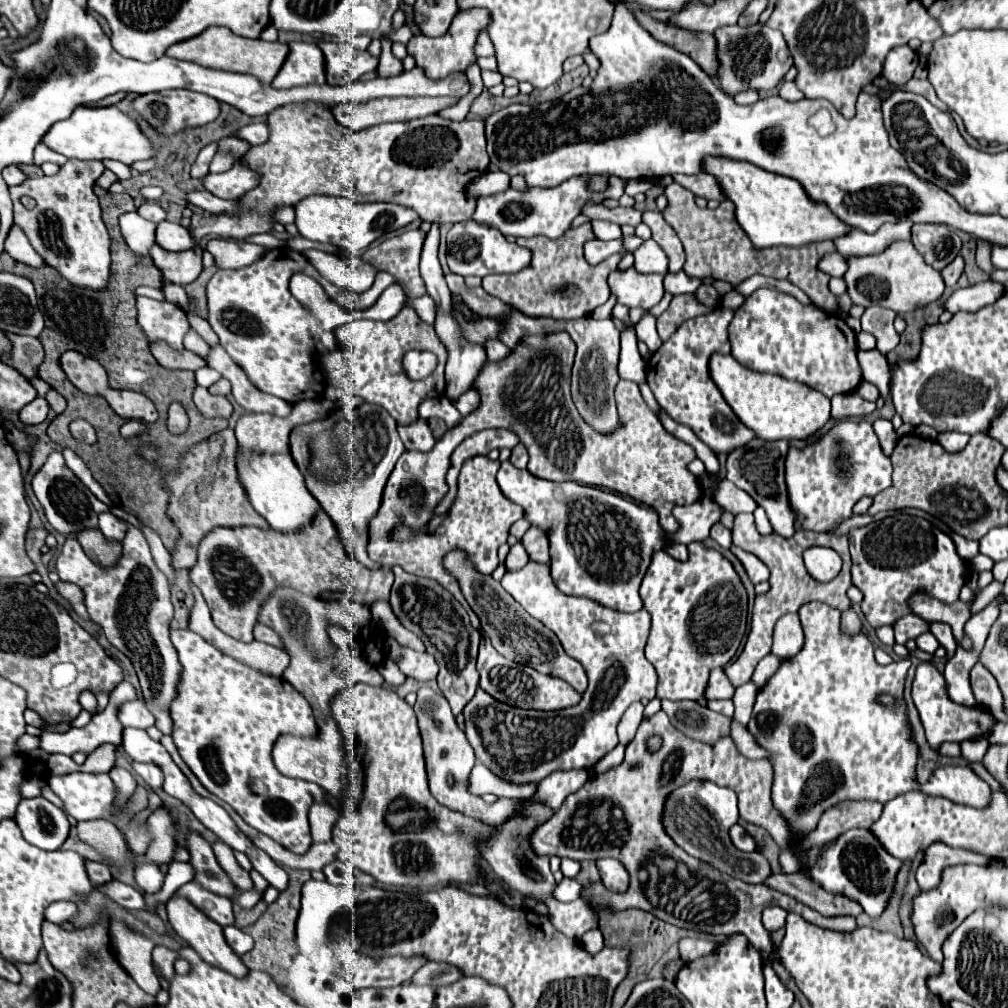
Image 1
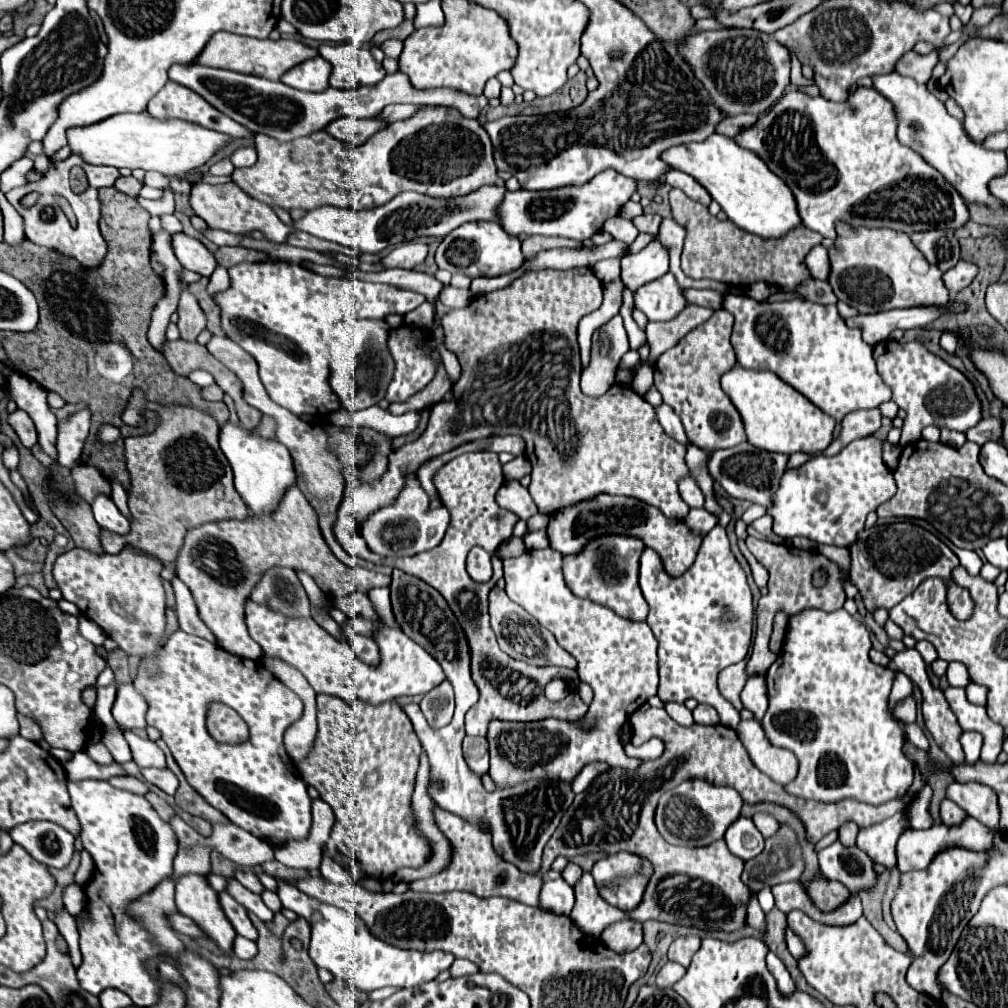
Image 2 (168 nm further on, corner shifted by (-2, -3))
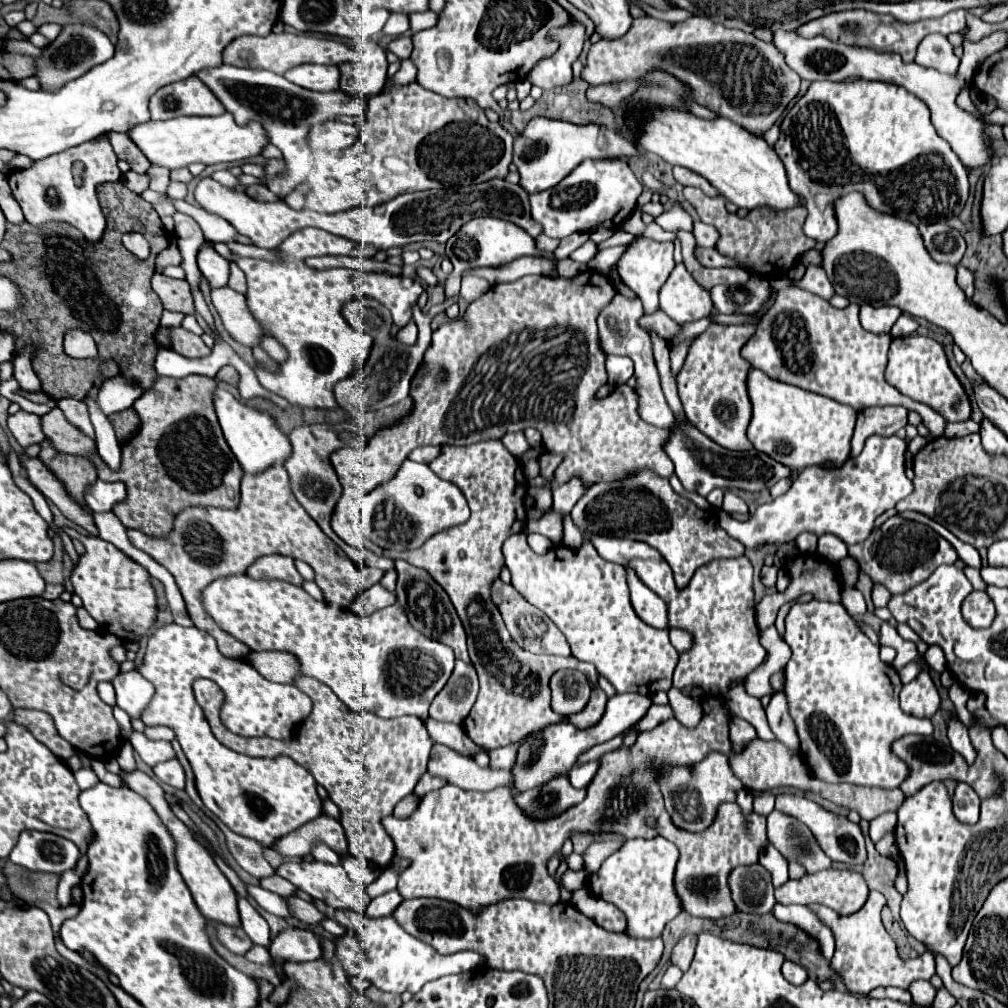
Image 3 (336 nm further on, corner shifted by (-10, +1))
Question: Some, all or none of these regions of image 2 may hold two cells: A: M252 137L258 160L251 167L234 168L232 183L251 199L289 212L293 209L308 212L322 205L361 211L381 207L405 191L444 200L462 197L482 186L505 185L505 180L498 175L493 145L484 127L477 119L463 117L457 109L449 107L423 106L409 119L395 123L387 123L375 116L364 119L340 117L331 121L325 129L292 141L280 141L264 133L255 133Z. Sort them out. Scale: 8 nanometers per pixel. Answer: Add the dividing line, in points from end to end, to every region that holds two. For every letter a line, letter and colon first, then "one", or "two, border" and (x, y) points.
A: two, border (389, 124), (374, 132), (359, 145), (352, 145), (340, 140), (332, 136), (325, 128)

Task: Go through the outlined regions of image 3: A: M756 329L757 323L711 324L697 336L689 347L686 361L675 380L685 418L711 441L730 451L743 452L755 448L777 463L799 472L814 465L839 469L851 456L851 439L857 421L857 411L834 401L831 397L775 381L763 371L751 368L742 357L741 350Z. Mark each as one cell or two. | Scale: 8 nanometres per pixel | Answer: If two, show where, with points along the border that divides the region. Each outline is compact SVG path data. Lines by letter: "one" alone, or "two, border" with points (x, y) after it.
A: two, border (751, 368), (746, 377), (751, 404), (746, 436), (754, 447)

